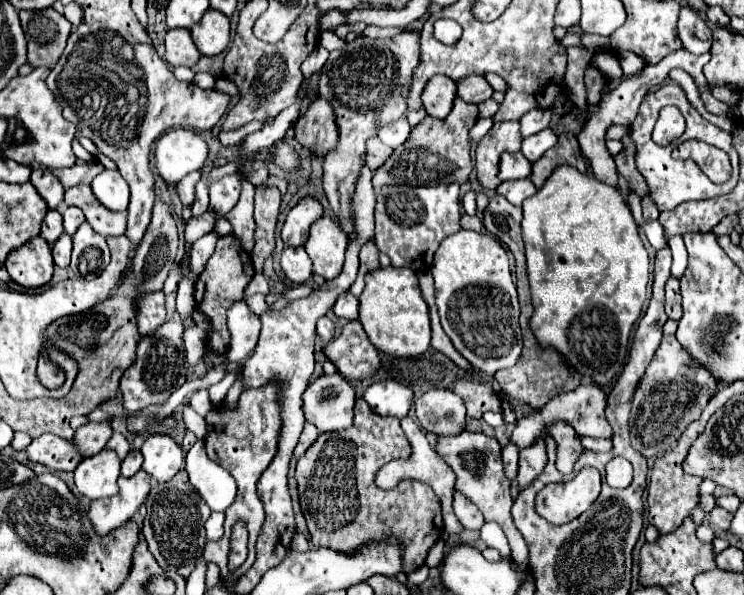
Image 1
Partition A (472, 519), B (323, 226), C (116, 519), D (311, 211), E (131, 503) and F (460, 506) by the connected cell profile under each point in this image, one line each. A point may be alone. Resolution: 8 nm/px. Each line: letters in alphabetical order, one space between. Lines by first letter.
A F
B
C E
D

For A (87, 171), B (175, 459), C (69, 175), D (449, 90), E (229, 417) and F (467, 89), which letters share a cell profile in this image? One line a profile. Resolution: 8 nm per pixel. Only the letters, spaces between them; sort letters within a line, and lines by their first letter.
A C
B
D
E
F

